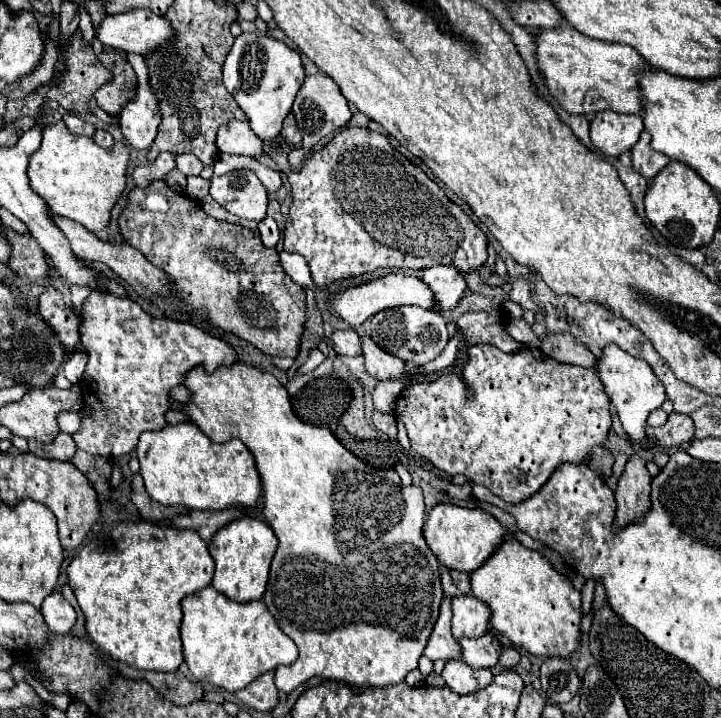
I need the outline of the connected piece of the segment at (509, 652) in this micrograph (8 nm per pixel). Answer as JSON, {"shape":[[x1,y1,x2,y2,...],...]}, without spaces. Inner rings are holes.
{"shape":[[502,646,502,652,500,652,500,666,502,668,512,668,512,666,516,666,518,664,518,660,520,660,520,654,518,654,518,650,514,650,514,648,506,648,506,646]]}

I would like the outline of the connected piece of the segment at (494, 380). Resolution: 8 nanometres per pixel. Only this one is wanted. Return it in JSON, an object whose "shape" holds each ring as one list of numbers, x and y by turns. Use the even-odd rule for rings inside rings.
{"shape":[[478,344,472,346,470,350,470,362,464,368,462,376,454,376,454,374,442,374,438,380,428,382,428,384,412,384,410,388,406,388,402,392,402,396,396,400,396,416,404,422,406,430,408,430,408,438,410,438,410,446,424,456,426,460,430,460,436,468,440,468,446,474,464,474,470,482,474,484,484,484,488,486,498,498,502,498,508,504,516,504,522,502,526,498,530,498,532,494,536,494,546,480,552,476,552,472,560,466,560,464,582,464,588,460,590,452,594,446,602,446,608,438,610,426,612,426,612,414,610,414,610,400,604,394,604,386,598,378,598,374,594,370,588,368,580,368,580,366,570,366,570,364,562,364,556,362,552,358,548,358,540,348,522,348,518,352,506,354,502,350,498,350,496,346,488,346,488,344]]}

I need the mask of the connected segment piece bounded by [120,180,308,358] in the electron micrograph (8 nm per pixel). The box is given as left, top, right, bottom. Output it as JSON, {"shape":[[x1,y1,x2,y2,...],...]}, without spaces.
{"shape":[[154,180,146,188,134,188,130,192,128,206,120,216,120,232,126,244,140,250,148,262,174,278,180,296,188,304,208,310,214,326,236,334,268,356,298,358,300,336,306,330,308,320,306,292,282,270,278,252,266,248,258,232,210,218,198,200,176,194,162,180]]}

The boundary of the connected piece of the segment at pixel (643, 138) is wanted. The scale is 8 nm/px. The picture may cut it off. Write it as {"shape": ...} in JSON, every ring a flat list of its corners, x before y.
{"shape":[[644,130,640,134,640,140,632,146,630,152,632,152,632,166,648,180,652,180,670,162,670,158,666,154,652,150,648,130]]}

